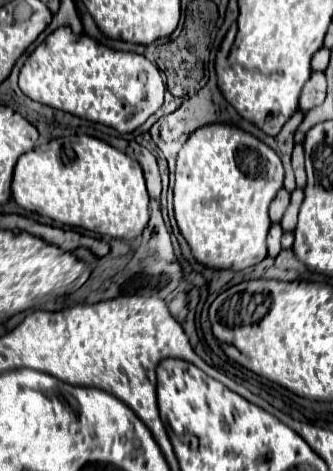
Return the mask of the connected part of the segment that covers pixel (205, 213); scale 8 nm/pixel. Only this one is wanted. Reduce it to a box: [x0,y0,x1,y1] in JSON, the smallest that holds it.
[175,125,283,271]

